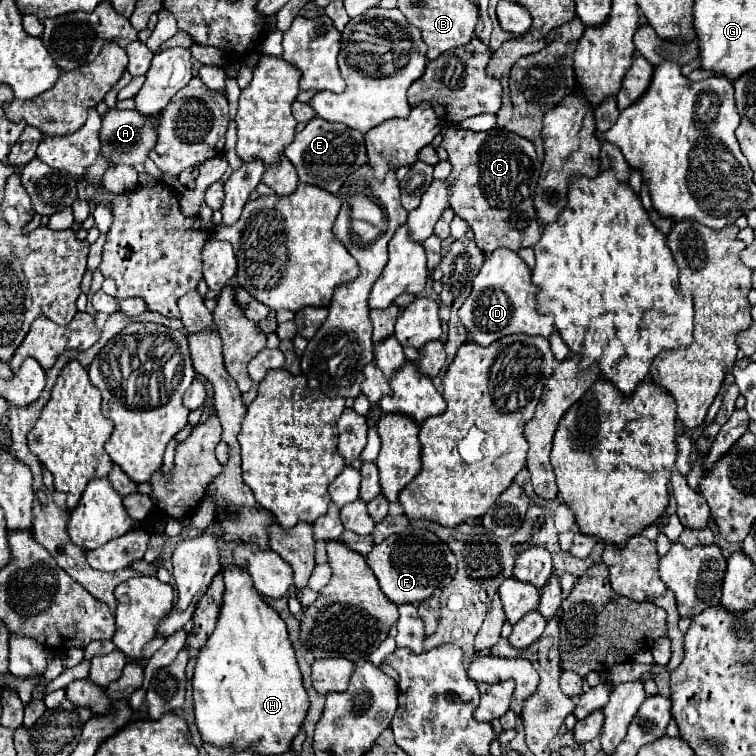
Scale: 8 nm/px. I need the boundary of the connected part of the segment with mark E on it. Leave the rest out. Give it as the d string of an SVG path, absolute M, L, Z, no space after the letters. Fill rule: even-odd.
M313 118L307 122L307 126L295 134L295 140L285 148L283 152L293 166L297 168L299 180L303 184L313 184L323 190L329 190L331 194L339 194L339 188L343 182L367 162L365 154L365 140L363 134L357 130L347 128L345 124L327 122L323 118Z

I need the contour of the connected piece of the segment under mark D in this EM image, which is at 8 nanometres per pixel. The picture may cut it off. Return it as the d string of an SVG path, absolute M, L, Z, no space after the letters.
M495 250L485 256L479 274L473 280L473 290L467 302L459 310L461 322L469 330L473 342L479 346L489 346L497 338L509 334L529 334L529 336L549 336L553 332L553 316L543 316L537 312L537 286L531 280L531 268L513 250Z

